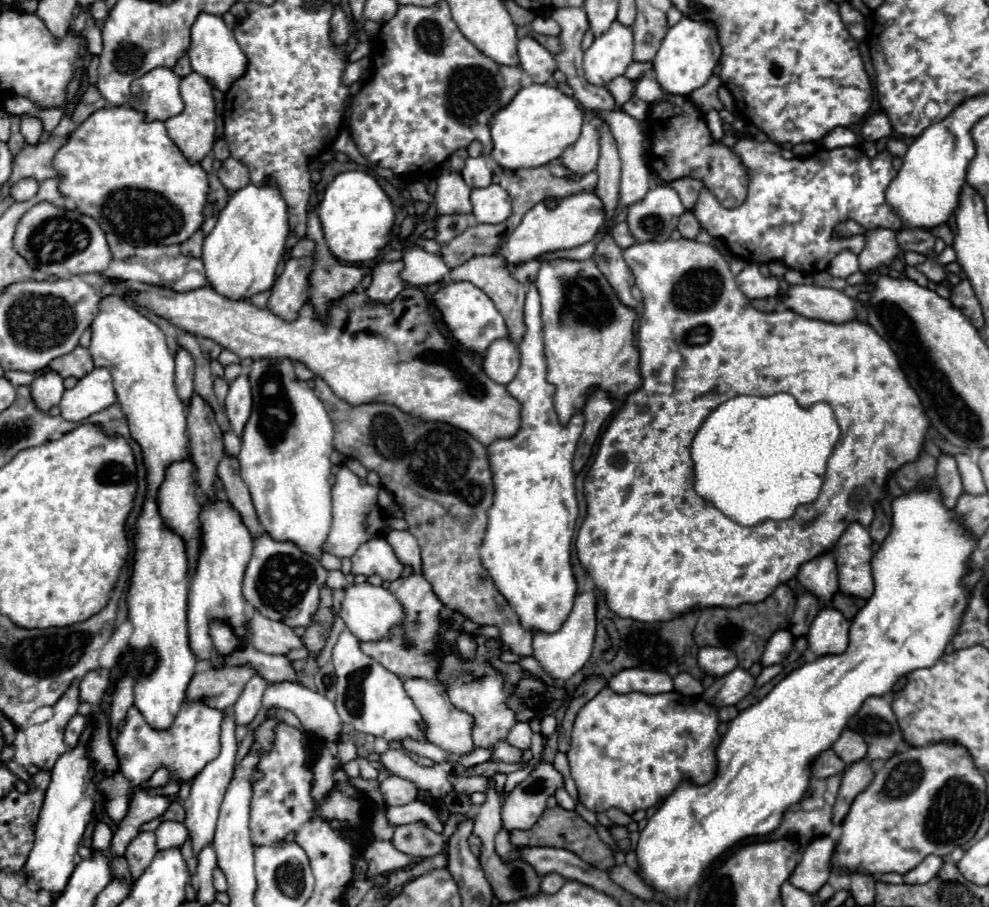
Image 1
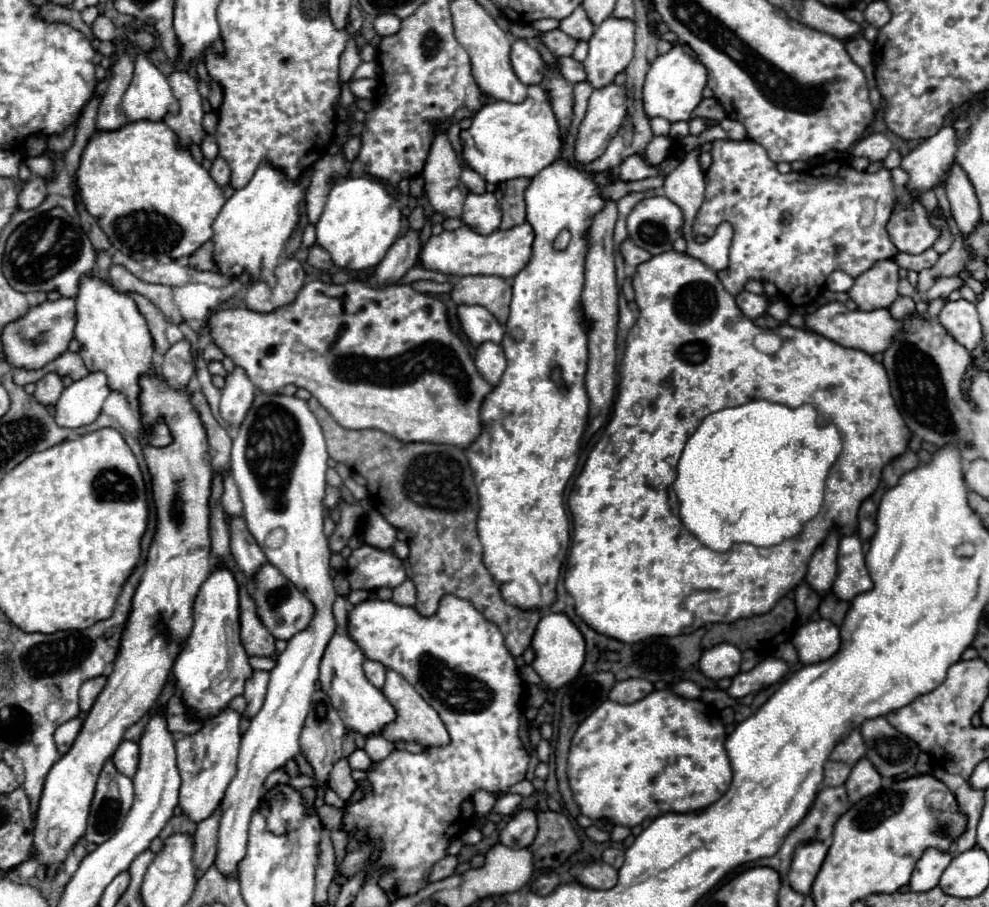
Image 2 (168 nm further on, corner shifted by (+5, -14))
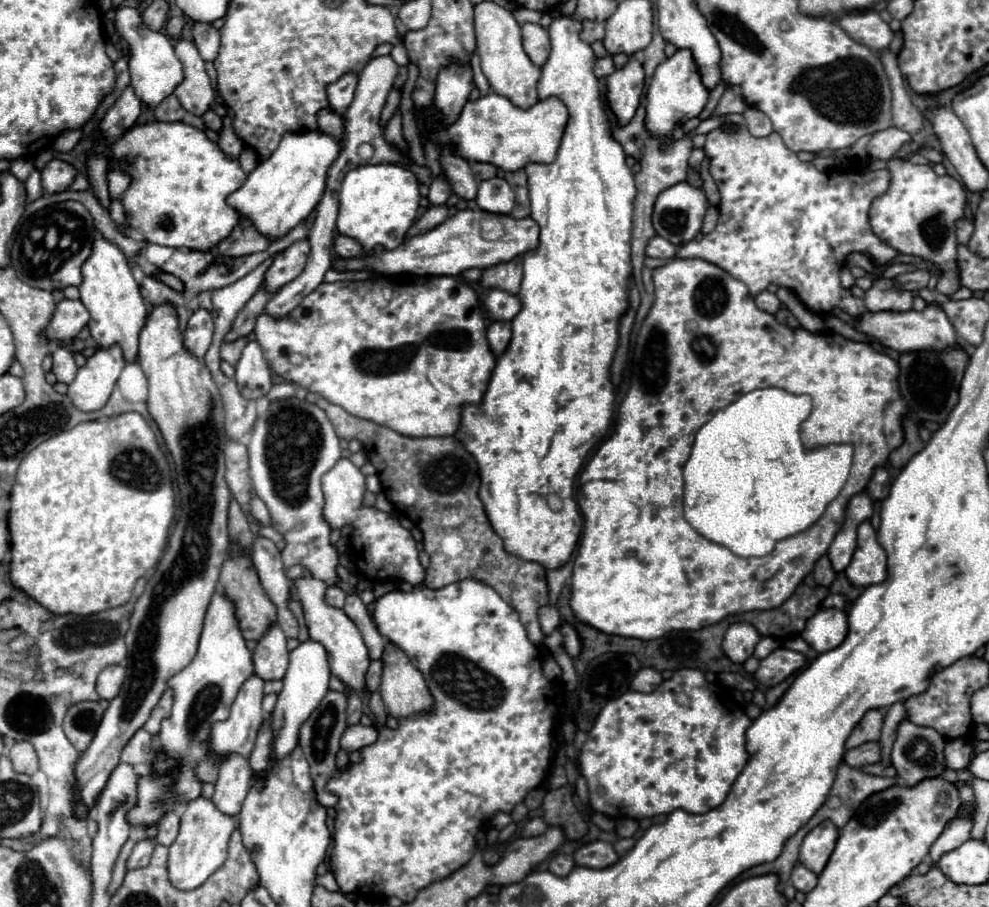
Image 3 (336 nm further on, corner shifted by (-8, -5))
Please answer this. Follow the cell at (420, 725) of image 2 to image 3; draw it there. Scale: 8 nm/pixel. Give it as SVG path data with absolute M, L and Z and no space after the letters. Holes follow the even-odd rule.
M389 643L385 647L383 653L383 681L379 687L379 693L383 697L383 703L387 707L387 713L395 719L403 719L403 717L411 717L411 715L419 715L419 713L431 713L433 711L433 695L429 693L429 687L421 675L421 671L417 667L413 667L411 659L393 643Z

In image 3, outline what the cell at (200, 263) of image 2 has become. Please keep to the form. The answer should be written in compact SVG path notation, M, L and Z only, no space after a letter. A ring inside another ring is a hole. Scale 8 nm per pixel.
M243 217L241 223L233 229L233 233L225 241L221 241L213 251L223 257L243 257L257 251L265 251L269 243L271 239L259 235L253 225Z

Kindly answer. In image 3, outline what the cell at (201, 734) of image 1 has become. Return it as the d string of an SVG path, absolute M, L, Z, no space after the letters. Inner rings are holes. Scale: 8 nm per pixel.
M139 729L125 745L121 761L129 765L143 765L151 759L151 755L153 755L153 737L145 729Z

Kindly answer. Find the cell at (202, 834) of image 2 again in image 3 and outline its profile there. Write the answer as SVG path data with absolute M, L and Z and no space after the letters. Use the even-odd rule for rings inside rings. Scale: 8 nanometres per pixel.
M229 755L219 767L219 779L215 783L215 793L211 801L225 815L239 815L243 801L251 787L251 767L241 755Z

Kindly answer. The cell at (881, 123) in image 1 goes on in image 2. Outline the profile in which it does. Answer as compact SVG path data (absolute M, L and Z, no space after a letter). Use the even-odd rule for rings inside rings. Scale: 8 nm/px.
M870 134L870 136L862 138L860 142L856 142L856 146L852 148L852 154L864 156L870 162L882 162L890 148L892 148L892 144L884 134Z

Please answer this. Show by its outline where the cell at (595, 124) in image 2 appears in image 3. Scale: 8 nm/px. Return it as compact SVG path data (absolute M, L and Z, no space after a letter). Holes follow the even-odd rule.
M633 59L623 69L613 71L607 77L605 97L619 125L627 125L633 119L643 93L643 79L643 67Z

